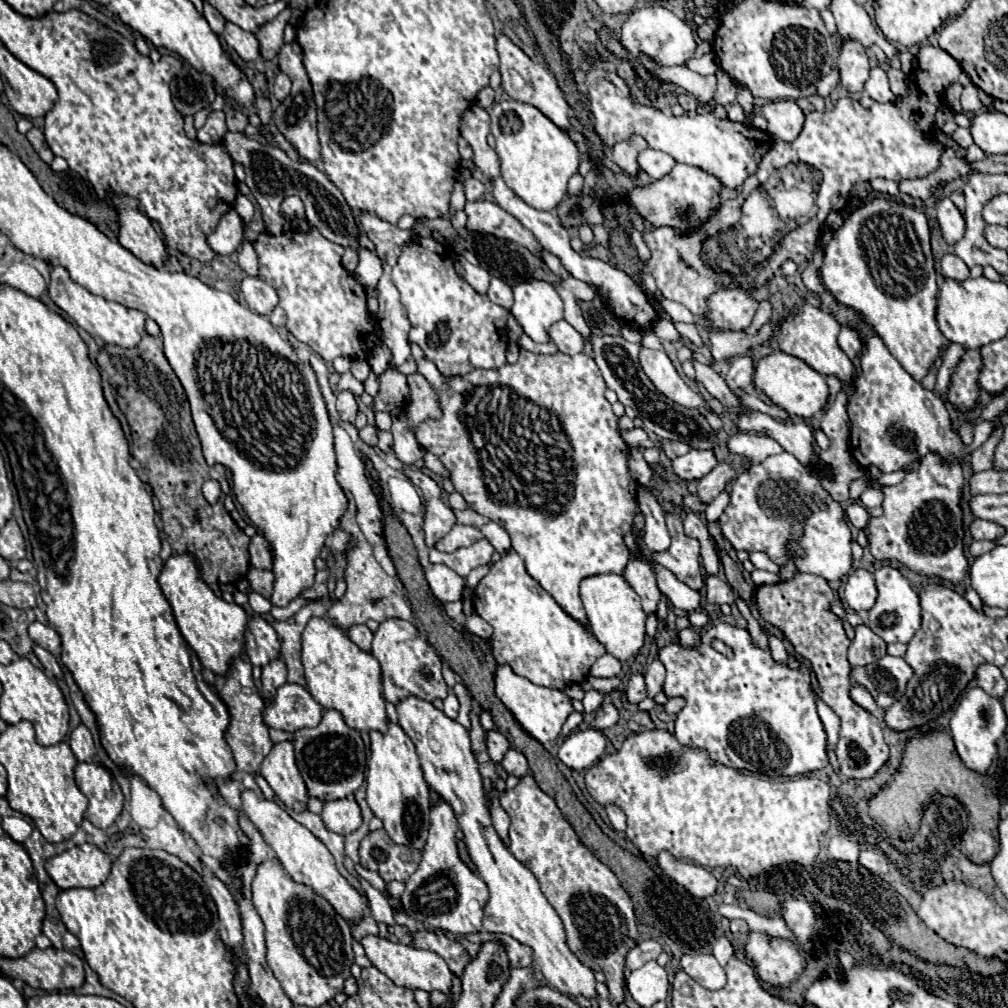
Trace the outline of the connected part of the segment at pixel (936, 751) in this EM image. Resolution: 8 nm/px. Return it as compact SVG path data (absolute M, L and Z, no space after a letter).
M930 732L908 742L902 766L898 768L894 778L870 800L870 816L886 830L888 836L910 840L920 828L920 818L922 810L928 804L928 794L954 796L970 812L970 822L974 828L996 836L1000 822L998 798L984 786L982 774L964 768L960 756L956 756L952 736L946 732Z

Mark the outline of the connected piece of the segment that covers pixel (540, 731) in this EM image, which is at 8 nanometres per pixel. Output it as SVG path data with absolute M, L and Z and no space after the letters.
M502 664L502 666L496 668L496 672L494 672L494 692L502 700L502 704L512 712L512 716L522 726L522 730L528 732L528 736L532 736L540 744L556 742L556 738L560 736L564 720L574 710L570 698L562 690L532 684L530 680L514 674L508 664Z

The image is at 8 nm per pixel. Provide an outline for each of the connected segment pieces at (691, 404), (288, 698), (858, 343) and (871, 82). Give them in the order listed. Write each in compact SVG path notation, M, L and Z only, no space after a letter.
M640 348L640 366L646 372L646 376L652 380L652 384L672 402L686 406L686 408L702 408L706 406L704 398L696 394L676 372L670 358L664 350L650 350Z
M286 682L270 700L266 700L262 720L266 726L284 732L294 732L306 726L312 728L322 720L322 706L304 686Z
M842 326L840 336L838 336L838 344L840 344L840 348L846 352L846 356L850 360L856 360L862 354L862 350L864 350L860 334L856 330L852 330L850 326Z
M874 66L870 70L870 78L864 86L864 90L868 92L868 96L876 102L890 102L894 98L890 86L888 86L888 78L886 78L886 72L882 66Z

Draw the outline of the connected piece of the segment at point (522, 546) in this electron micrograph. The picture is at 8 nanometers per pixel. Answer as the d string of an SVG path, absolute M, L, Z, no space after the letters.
M520 350L520 358L516 364L506 364L500 370L474 370L466 376L454 376L454 378L444 378L442 372L438 372L438 368L428 362L422 360L420 374L424 374L428 378L428 382L440 392L440 404L442 404L442 418L440 420L424 420L418 430L416 430L416 438L420 442L420 446L428 452L432 452L434 456L438 456L442 460L442 464L452 472L452 484L456 488L456 492L460 492L464 496L464 500L482 516L498 522L512 538L512 548L520 554L520 558L526 562L526 570L528 574L540 582L540 586L560 604L560 608L574 620L578 620L580 624L588 626L588 618L580 600L580 582L588 576L596 576L596 574L620 574L628 562L628 548L624 544L624 534L630 530L632 526L632 518L636 512L636 482L632 480L630 472L628 472L628 446L622 440L622 436L618 434L618 418L612 412L610 402L604 398L604 378L596 366L596 362L592 358L588 358L586 354L576 354L576 356L568 356L568 354L554 354L554 356L544 356L544 354L534 354L528 350Z

